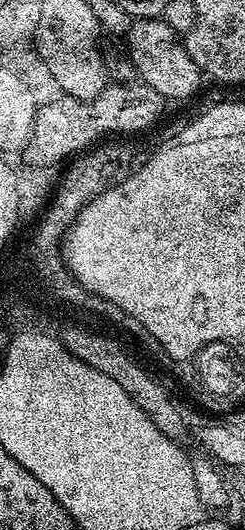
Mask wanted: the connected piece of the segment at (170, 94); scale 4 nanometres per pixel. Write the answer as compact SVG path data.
M161 17L134 20L127 34L127 52L133 60L136 76L149 85L166 102L185 101L197 93L203 82L201 68L191 59L184 40Z

